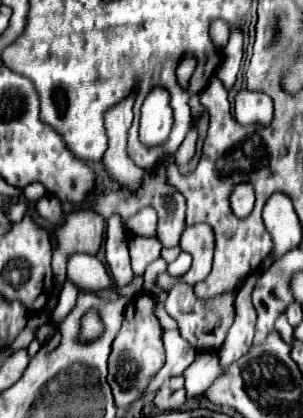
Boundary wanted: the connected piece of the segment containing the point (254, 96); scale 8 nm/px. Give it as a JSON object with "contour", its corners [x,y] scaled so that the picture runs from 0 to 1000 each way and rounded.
{"contour":[[[792,211],[772,234],[772,268],[779,287],[799,301],[891,301],[904,278],[904,249],[898,234],[858,215],[818,215]]]}

